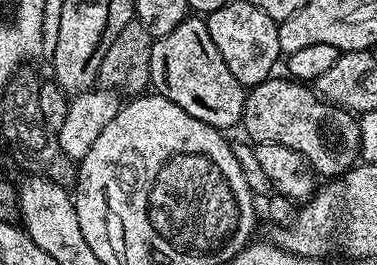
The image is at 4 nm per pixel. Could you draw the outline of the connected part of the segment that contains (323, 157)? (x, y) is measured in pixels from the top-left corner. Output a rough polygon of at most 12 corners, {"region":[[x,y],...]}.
{"region":[[291,78],[251,85],[242,129],[320,178],[361,159],[353,113]]}

